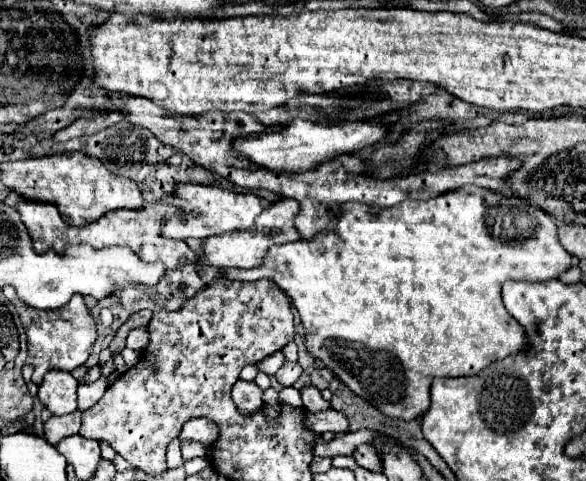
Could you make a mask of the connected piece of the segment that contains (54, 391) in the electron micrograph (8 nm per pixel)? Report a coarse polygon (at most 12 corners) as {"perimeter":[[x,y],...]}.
{"perimeter":[[45,374],[37,398],[53,416],[77,408],[79,382],[71,374]]}

